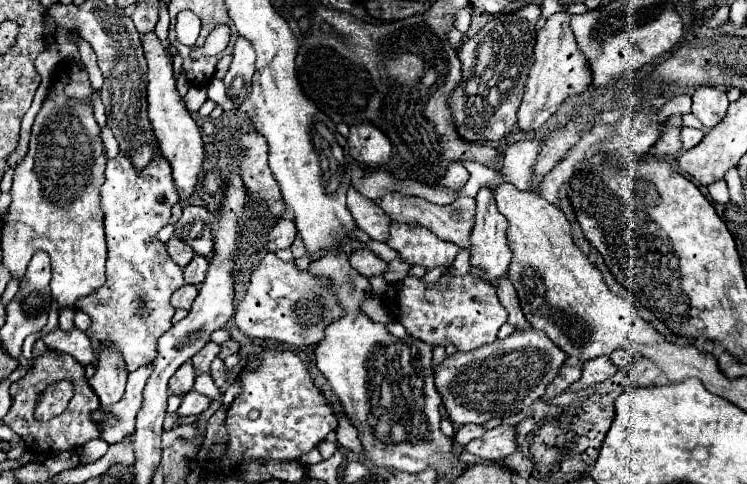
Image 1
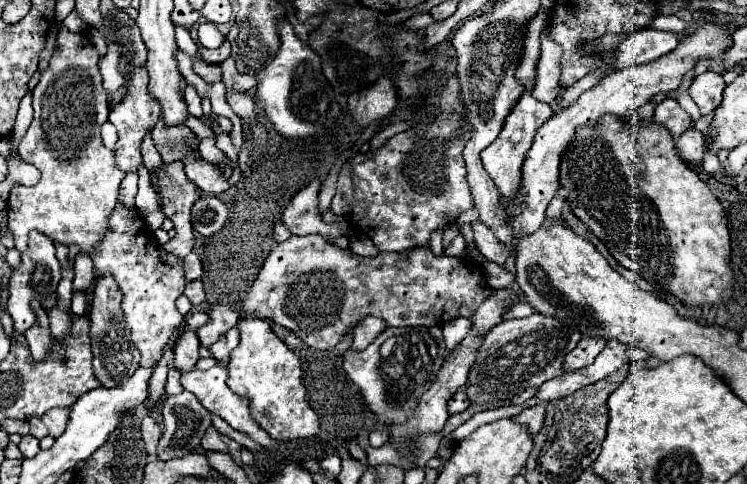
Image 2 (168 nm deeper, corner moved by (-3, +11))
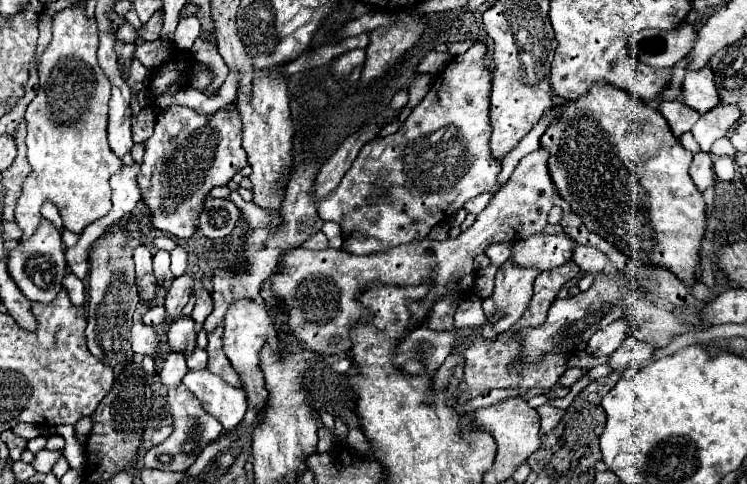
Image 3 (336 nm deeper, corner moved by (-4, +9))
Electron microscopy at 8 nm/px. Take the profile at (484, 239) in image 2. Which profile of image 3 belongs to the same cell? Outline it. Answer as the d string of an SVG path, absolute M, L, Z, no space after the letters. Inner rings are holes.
M539 233L539 235L531 235L525 241L513 243L511 259L517 265L535 267L539 271L555 269L559 265L565 265L573 257L575 245L577 245L575 239L565 233L557 233L557 235Z

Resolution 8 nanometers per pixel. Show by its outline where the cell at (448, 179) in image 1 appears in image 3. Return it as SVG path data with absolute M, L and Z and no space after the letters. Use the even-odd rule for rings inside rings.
M477 41L467 53L453 57L449 65L433 77L429 93L413 109L401 129L393 135L367 143L367 147L361 149L339 187L319 201L319 217L341 225L341 251L369 255L387 251L403 243L419 241L427 237L427 233L435 225L443 223L447 217L459 211L467 199L481 193L499 191L501 183L497 181L497 175L501 171L501 159L491 159L489 149L489 93L493 77L485 59L487 45L481 41ZM381 191L387 191L387 197L381 197Z

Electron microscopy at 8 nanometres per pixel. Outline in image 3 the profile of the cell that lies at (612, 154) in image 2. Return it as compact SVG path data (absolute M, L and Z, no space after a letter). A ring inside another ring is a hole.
M597 83L595 87L591 87L591 91L587 95L581 95L579 99L571 99L571 101L557 99L555 103L559 105L559 117L555 121L551 121L551 125L547 127L547 131L543 133L539 143L541 143L543 149L549 151L549 159L547 159L549 175L553 179L559 195L571 205L571 209L575 213L579 213L583 217L583 223L587 225L587 229L591 229L597 235L601 235L603 239L607 239L621 253L625 253L629 257L635 257L635 259L639 259L639 261L643 261L647 265L669 267L683 283L693 285L697 281L697 269L699 269L699 245L701 245L701 241L705 237L705 231L707 231L705 201L703 201L703 195L697 191L695 183L689 177L689 165L693 161L693 155L679 145L679 139L671 133L671 129L669 129L667 121L663 119L663 115L655 107L635 99L635 95L627 95L627 91L619 91L617 87L609 87L609 83Z

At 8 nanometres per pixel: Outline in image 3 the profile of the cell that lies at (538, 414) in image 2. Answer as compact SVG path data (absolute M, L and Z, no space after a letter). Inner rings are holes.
M541 405L537 411L541 415L541 433L553 431L565 415L565 409L559 409L559 407L553 407L553 405Z

